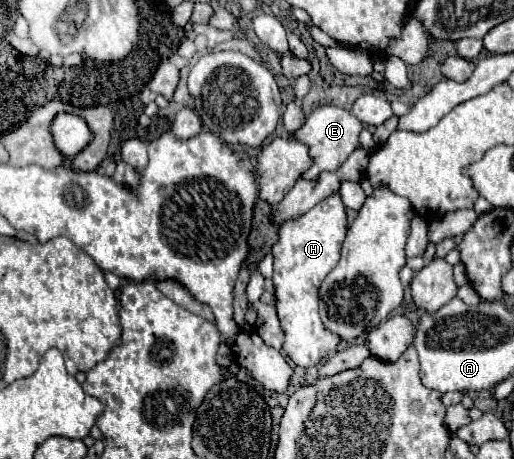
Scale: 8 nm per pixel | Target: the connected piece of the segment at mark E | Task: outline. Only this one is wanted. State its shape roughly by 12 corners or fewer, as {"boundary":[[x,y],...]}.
{"boundary":[[337,105],[315,109],[293,135],[309,145],[305,179],[335,171],[363,123]]}

